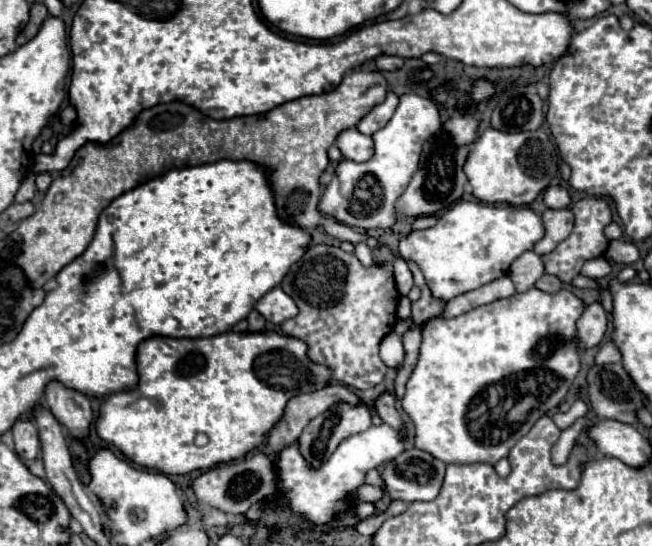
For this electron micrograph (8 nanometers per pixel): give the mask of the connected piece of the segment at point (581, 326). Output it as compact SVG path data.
M591 303L585 307L583 315L577 321L577 337L579 337L579 347L595 347L603 339L607 329L607 315L601 303Z

